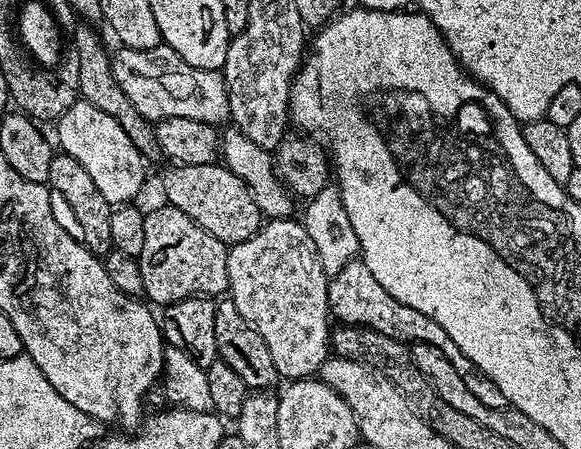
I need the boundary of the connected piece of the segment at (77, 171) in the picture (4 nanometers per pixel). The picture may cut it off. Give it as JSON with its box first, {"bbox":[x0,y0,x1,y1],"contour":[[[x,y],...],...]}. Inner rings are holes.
{"bbox":[48,154,113,258],"contour":[[[56,154],[52,158],[50,178],[48,181],[48,203],[52,206],[52,214],[56,222],[72,238],[80,241],[93,256],[102,258],[113,249],[112,229],[110,227],[110,213],[112,206],[96,190],[96,182],[92,182],[88,170],[76,162],[76,158],[65,154]]]}

